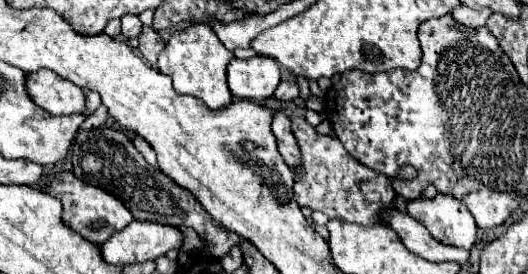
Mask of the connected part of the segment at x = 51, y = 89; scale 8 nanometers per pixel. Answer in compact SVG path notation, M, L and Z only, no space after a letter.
M51 70L27 74L27 92L37 106L53 116L85 114L87 110L83 90Z

